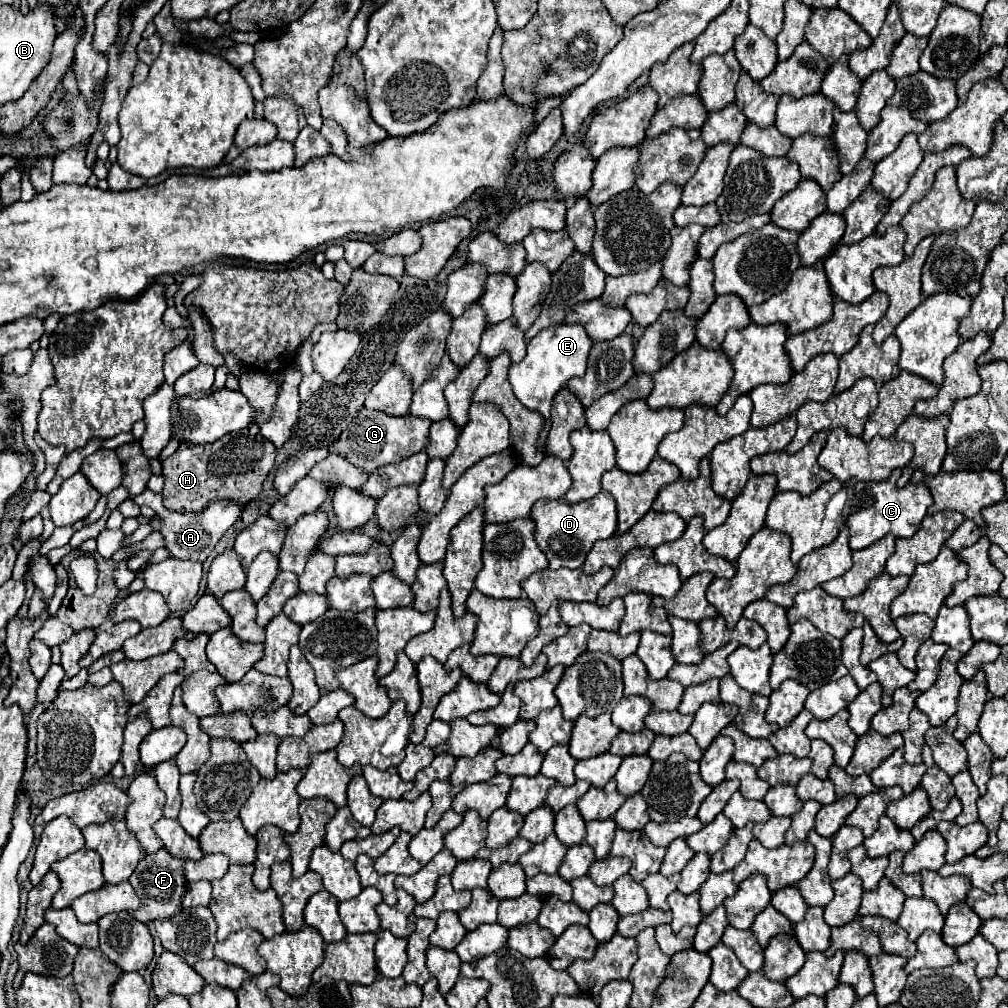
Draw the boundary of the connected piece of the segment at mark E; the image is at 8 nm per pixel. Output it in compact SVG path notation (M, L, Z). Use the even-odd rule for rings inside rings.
M558 324L550 330L542 330L534 340L528 342L528 352L522 362L510 366L510 384L514 388L516 398L528 408L536 410L546 418L544 430L540 434L538 446L545 453L546 440L550 430L550 412L554 394L574 376L582 376L586 372L586 360L590 352L592 340L578 324Z

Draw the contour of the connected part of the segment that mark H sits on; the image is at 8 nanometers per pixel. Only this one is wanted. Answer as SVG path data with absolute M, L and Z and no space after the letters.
M250 424L240 434L226 434L216 442L192 444L182 442L178 452L162 462L164 472L164 506L174 512L198 512L206 508L210 498L238 498L246 504L260 494L262 482L274 466L276 446L260 434L256 424Z

